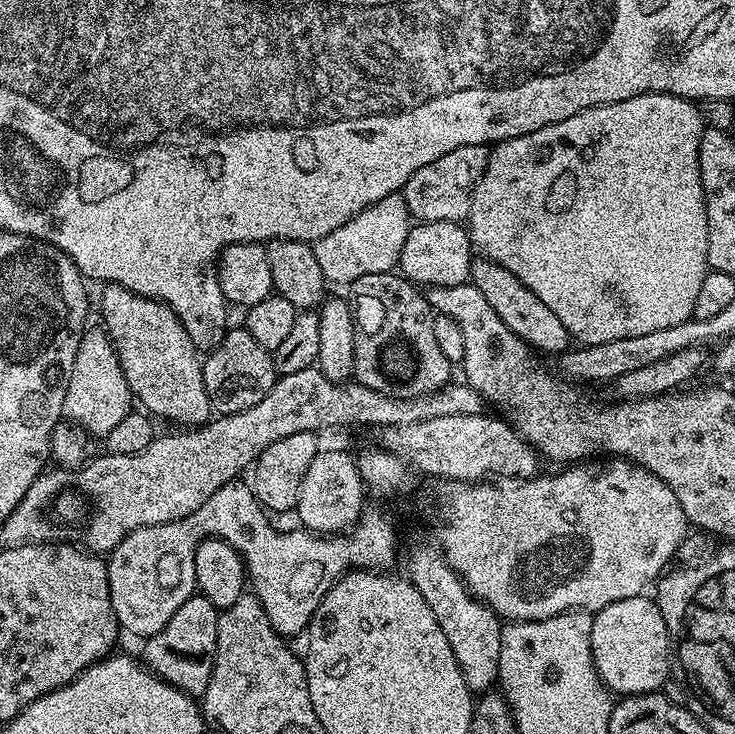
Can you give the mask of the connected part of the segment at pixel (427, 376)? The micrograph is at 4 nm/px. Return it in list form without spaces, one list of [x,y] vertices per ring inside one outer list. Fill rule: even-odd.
[[[395,271],[362,274],[350,285],[354,318],[354,380],[390,398],[418,398],[449,383],[453,365],[438,350],[425,293]]]

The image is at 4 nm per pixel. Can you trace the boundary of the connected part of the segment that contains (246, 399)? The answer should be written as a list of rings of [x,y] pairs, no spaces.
[[[243,326],[229,327],[220,345],[203,357],[202,371],[211,411],[221,416],[238,414],[242,410],[250,410],[250,406],[258,406],[258,402],[270,394],[278,379],[271,351],[258,346]]]

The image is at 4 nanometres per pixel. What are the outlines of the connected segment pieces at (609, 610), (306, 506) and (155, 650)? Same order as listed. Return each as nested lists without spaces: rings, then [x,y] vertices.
[[[641,594],[610,602],[592,617],[590,646],[597,677],[609,693],[620,698],[663,689],[670,676],[668,627],[655,599],[646,597]]]
[[[317,452],[314,462],[310,462],[310,470],[306,470],[306,478],[302,478],[302,490],[298,490],[298,502],[296,503],[295,515],[300,515],[300,520],[305,529],[317,534],[344,534],[359,521],[365,511],[364,492],[366,485],[360,477],[360,468],[356,465],[353,453],[348,452]]]
[[[199,594],[189,595],[188,600],[178,606],[174,618],[166,622],[166,626],[143,641],[143,663],[164,683],[173,684],[187,696],[203,697],[214,666],[219,617],[220,612],[207,598]]]

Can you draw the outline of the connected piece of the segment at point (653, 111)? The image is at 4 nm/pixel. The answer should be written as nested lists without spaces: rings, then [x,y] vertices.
[[[643,92],[641,96],[626,98],[613,104],[599,104],[587,108],[562,122],[542,126],[525,136],[502,140],[488,153],[488,165],[472,192],[472,208],[468,211],[466,227],[473,245],[486,254],[487,259],[510,270],[519,280],[547,299],[550,310],[566,326],[569,337],[580,339],[581,345],[611,342],[653,333],[693,319],[694,302],[706,275],[706,221],[704,219],[704,191],[698,166],[700,133],[706,125],[700,109],[691,100],[671,96],[665,92]]]

